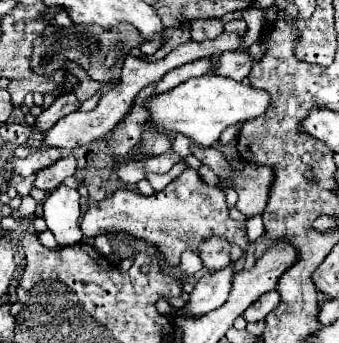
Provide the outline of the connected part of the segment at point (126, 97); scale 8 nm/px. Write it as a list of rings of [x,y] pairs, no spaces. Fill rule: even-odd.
[[[221,33],[219,39],[207,39],[207,43],[195,43],[195,41],[187,41],[183,45],[179,45],[177,49],[173,49],[165,59],[161,61],[155,61],[155,63],[149,63],[149,61],[143,61],[139,57],[127,57],[125,63],[123,63],[123,73],[121,73],[121,81],[117,83],[117,87],[113,87],[109,93],[105,93],[99,101],[99,105],[93,109],[93,111],[73,111],[69,113],[67,117],[59,119],[43,137],[43,147],[61,147],[61,149],[75,149],[75,147],[81,147],[81,145],[87,145],[91,141],[97,141],[99,137],[103,137],[105,133],[113,131],[115,125],[129,113],[131,105],[133,105],[133,99],[135,95],[151,85],[151,83],[157,83],[167,71],[175,69],[175,67],[181,67],[185,63],[191,63],[191,61],[197,61],[201,57],[209,57],[211,53],[225,53],[225,51],[237,51],[241,47],[241,37],[237,33]]]

